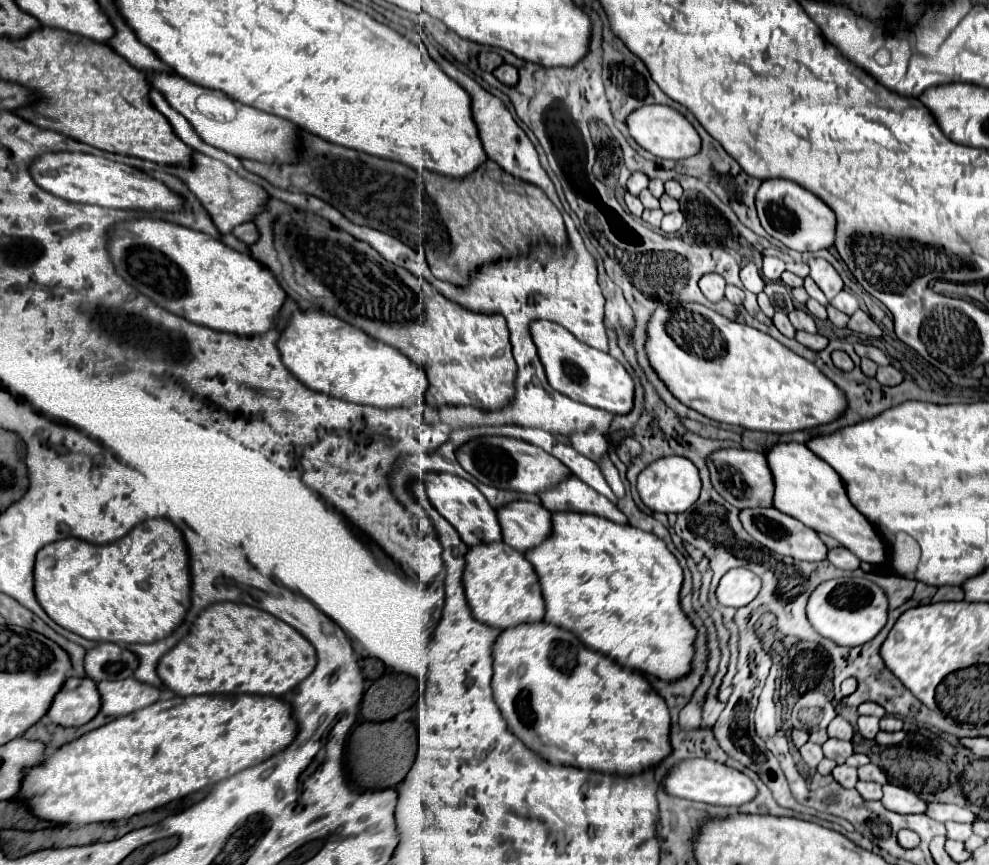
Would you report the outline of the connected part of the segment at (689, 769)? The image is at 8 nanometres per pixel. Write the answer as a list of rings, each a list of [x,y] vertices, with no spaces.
[[[688,759],[680,761],[676,769],[664,779],[664,789],[670,795],[682,797],[682,799],[692,799],[692,801],[702,801],[710,805],[720,805],[720,807],[740,807],[744,803],[750,803],[756,797],[756,785],[752,783],[750,777],[744,773],[726,767],[724,763],[708,761],[708,759]]]

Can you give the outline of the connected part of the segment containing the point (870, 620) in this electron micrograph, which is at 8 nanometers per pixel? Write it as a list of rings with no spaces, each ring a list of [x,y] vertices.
[[[842,577],[824,581],[808,599],[808,621],[826,639],[844,647],[858,647],[872,641],[888,621],[888,599],[884,591],[868,579]]]

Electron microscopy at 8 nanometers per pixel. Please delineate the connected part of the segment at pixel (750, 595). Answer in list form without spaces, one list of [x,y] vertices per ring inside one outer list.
[[[748,569],[728,571],[716,589],[716,597],[726,607],[744,607],[760,593],[760,577]]]

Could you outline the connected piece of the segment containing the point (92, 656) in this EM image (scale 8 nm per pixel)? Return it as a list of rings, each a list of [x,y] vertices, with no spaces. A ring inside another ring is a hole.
[[[98,643],[86,653],[86,675],[90,679],[126,679],[132,677],[138,667],[138,657],[122,645],[116,643]]]

